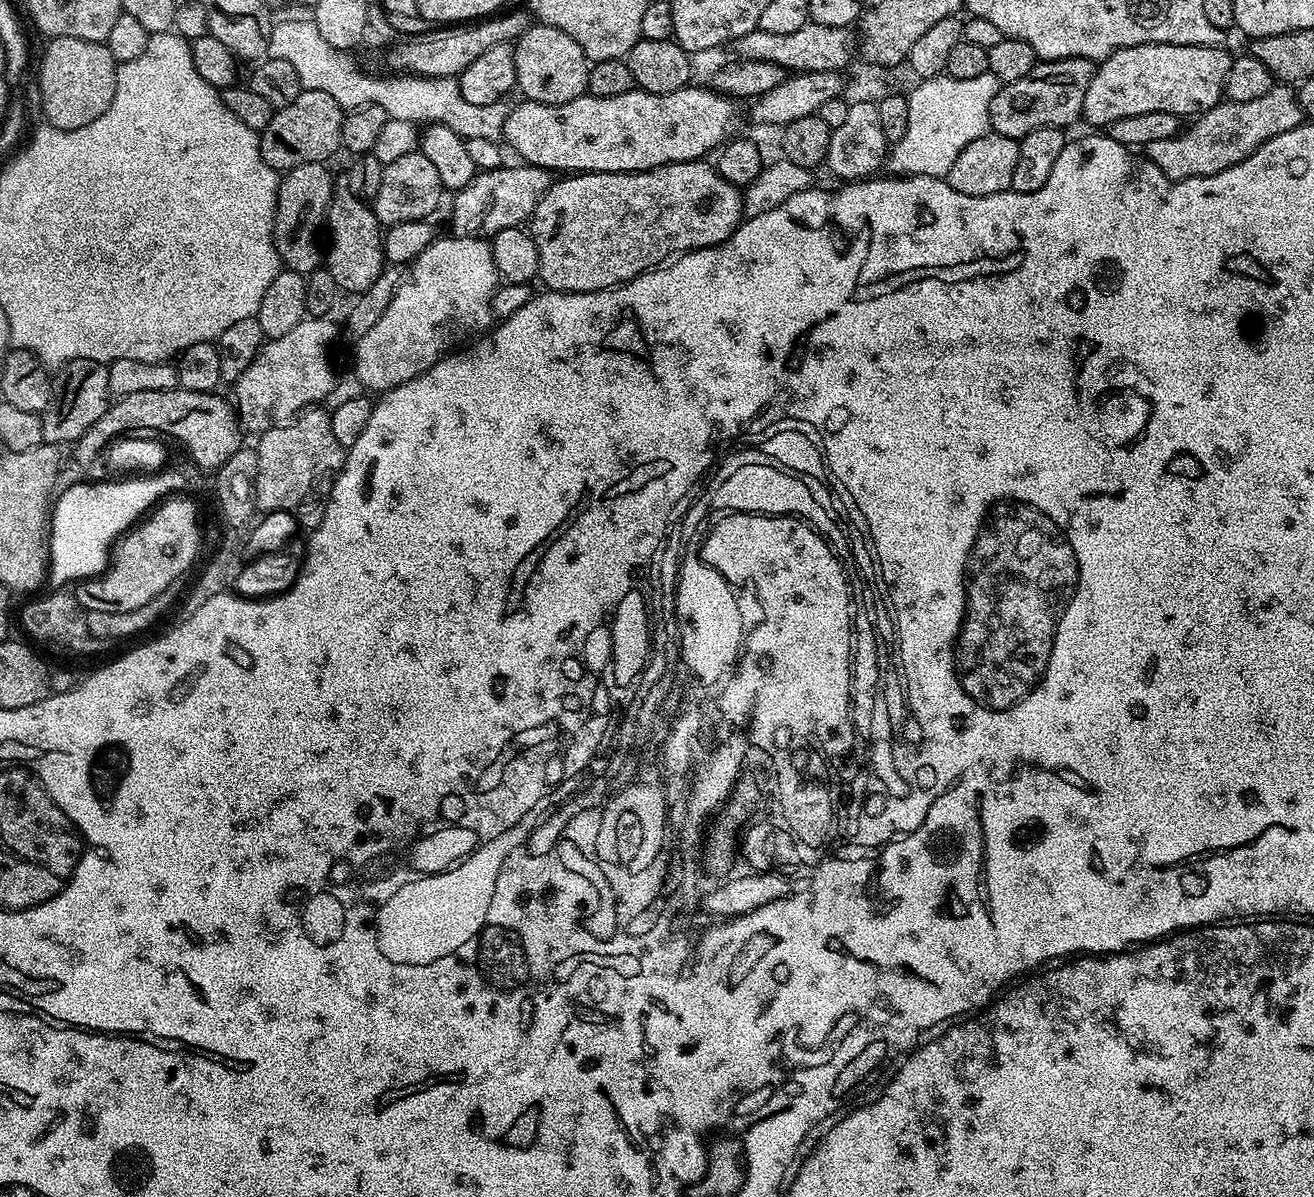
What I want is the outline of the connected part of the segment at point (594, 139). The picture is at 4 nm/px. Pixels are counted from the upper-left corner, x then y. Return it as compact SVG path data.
M708 86L696 87L674 90L665 96L639 90L618 94L618 98L598 98L585 94L561 104L539 104L521 99L520 105L509 111L506 141L520 155L523 163L547 168L556 174L645 172L663 164L699 160L707 157L707 152L715 153L735 133L732 131L736 128L736 108L732 105L735 103L721 92Z

